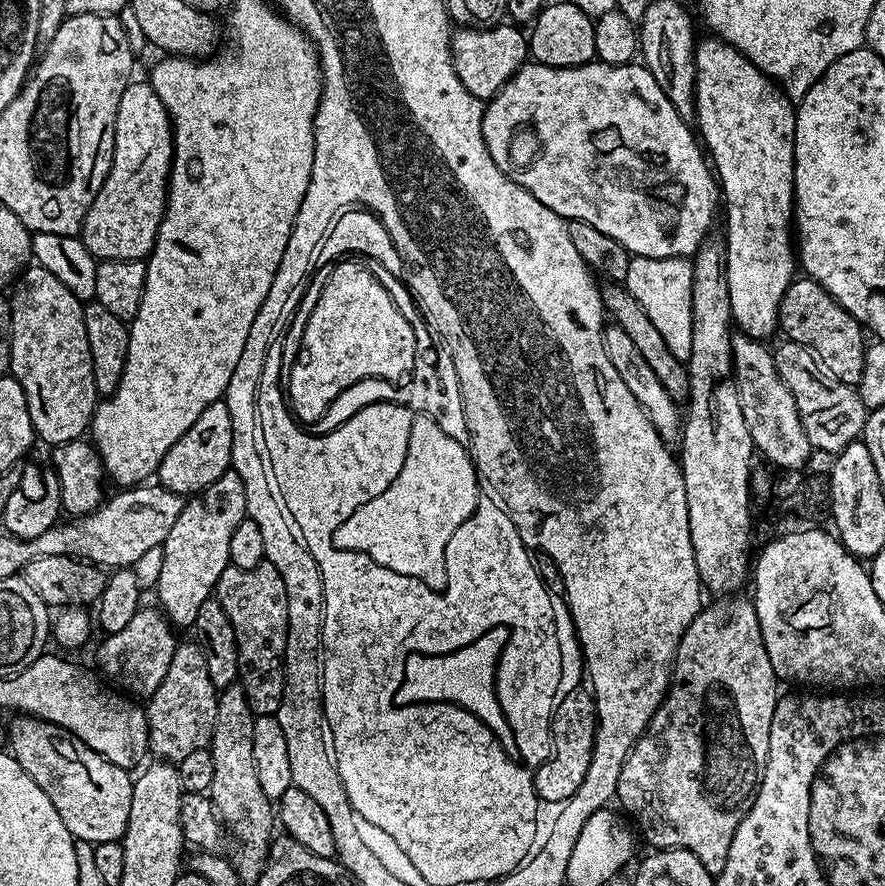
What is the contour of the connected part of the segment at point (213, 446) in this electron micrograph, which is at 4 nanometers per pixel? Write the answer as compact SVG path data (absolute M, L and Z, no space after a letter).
M223 399L216 400L190 426L190 430L178 439L160 464L158 480L161 485L188 498L200 494L211 486L224 472L229 470L232 463L232 428L231 414Z

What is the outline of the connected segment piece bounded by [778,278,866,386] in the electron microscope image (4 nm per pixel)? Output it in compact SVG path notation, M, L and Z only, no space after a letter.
M793 279L780 303L778 324L782 332L784 328L783 335L787 339L810 349L825 371L834 374L834 378L853 386L859 385L866 347L865 329L817 280Z

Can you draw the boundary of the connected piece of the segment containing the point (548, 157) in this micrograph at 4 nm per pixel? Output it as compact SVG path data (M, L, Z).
M535 62L525 63L524 67L500 88L499 92L487 101L484 117L482 118L482 134L488 147L490 158L494 166L498 166L500 175L508 177L515 187L524 188L529 196L538 198L542 206L546 206L554 214L564 217L565 221L581 220L594 230L602 230L614 242L618 242L632 256L645 256L646 258L666 258L667 256L691 257L709 235L708 227L712 224L712 215L718 212L718 192L714 187L714 176L711 171L704 169L706 156L698 143L697 137L687 128L685 117L674 110L674 106L662 94L658 82L654 82L654 74L644 67L643 63L605 64L593 62L574 66L573 68L551 68L545 64Z

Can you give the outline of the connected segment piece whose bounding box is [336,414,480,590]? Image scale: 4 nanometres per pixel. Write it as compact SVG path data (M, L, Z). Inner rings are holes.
M420 414L412 423L406 462L387 493L356 513L336 534L336 540L351 550L364 548L364 552L372 552L376 560L384 560L384 566L398 570L398 574L418 578L439 590L446 584L447 543L454 530L475 512L480 485L469 449L430 417Z

